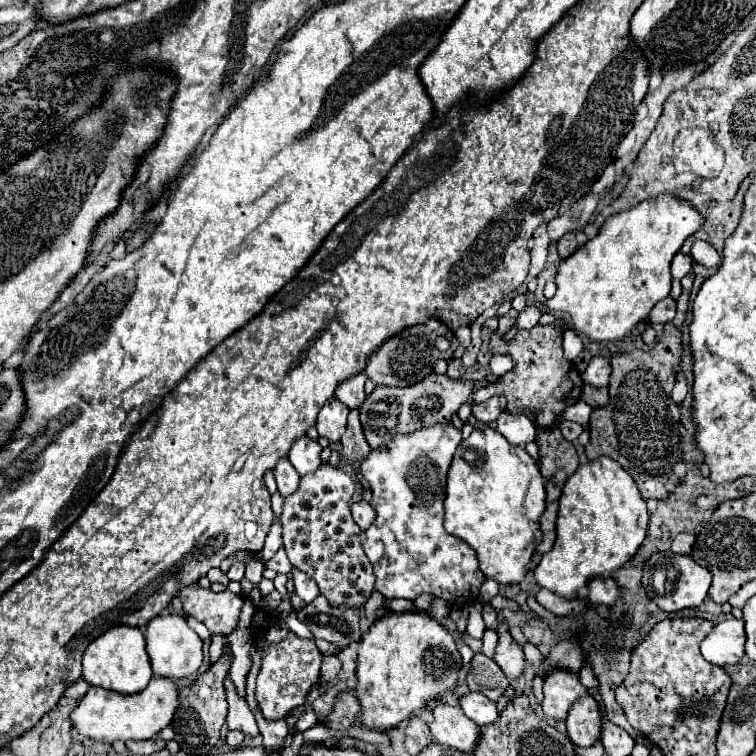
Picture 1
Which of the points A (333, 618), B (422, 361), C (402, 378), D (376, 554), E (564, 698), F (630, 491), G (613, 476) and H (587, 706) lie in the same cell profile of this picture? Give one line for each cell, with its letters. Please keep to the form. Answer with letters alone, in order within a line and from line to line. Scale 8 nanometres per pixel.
A
B C
D
E
F G
H

